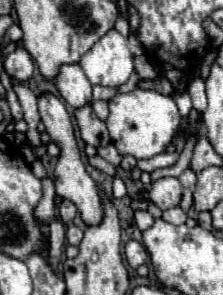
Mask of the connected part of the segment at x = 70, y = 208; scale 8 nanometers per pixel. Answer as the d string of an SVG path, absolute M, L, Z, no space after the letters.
M64 199L62 205L58 207L58 213L60 213L60 221L66 225L66 223L70 223L74 219L74 215L78 213L78 209L76 209L76 205L72 201Z

